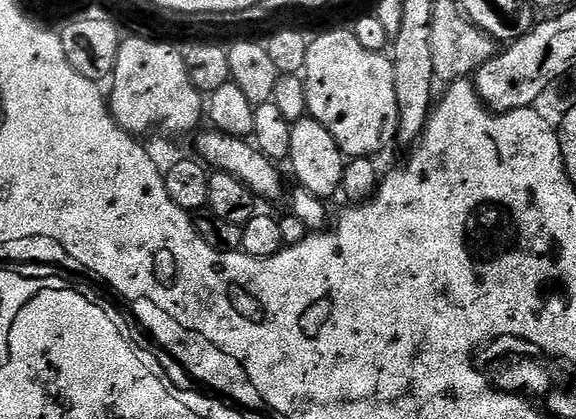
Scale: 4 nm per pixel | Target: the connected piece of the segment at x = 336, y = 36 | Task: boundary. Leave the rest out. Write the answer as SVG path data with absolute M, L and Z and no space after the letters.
M351 30L324 32L308 45L306 66L302 73L306 86L308 116L322 122L338 142L345 157L375 157L384 144L393 143L399 130L398 96L395 94L395 66L385 53L366 50Z

